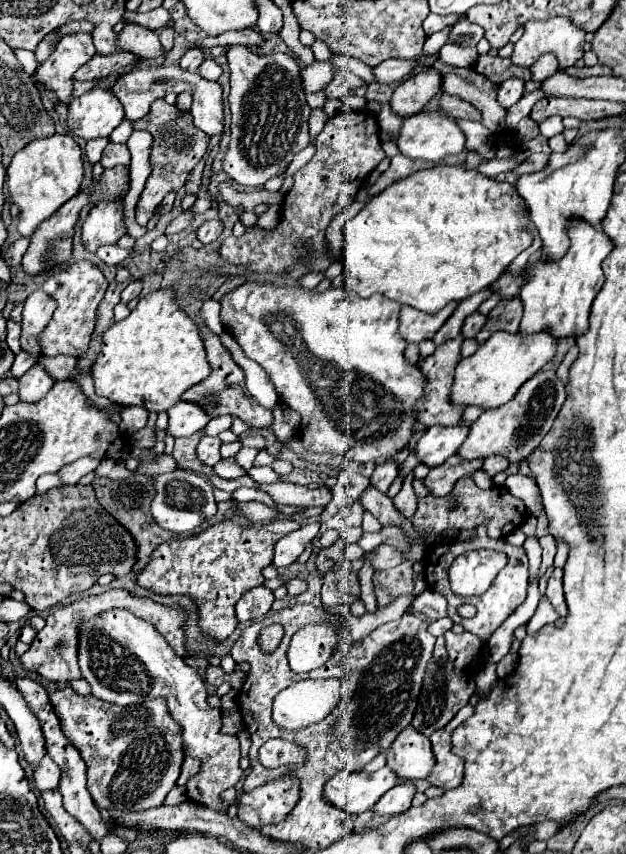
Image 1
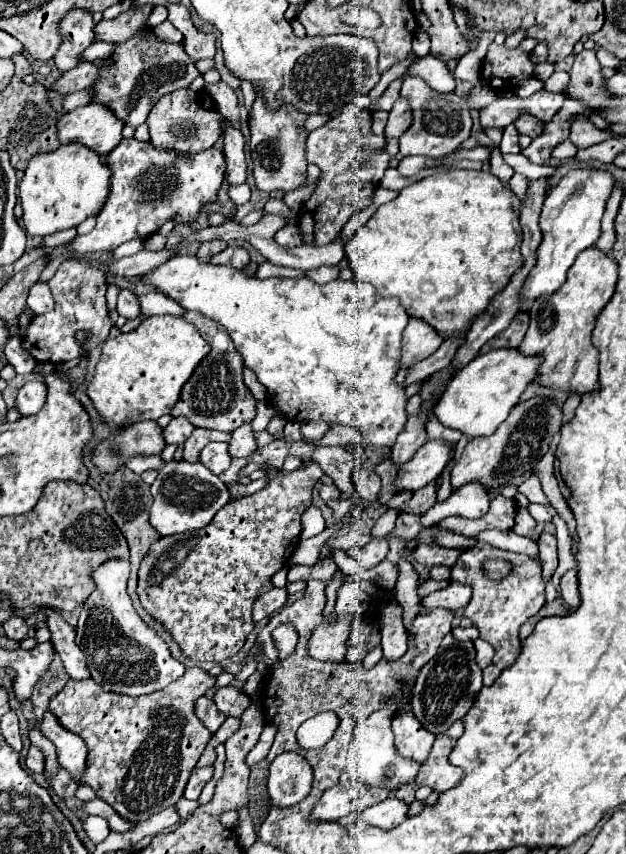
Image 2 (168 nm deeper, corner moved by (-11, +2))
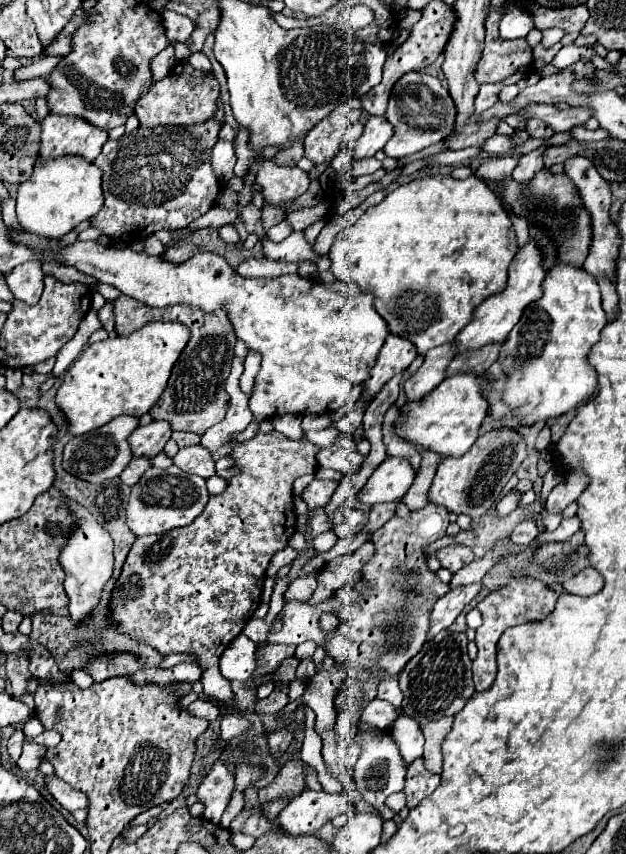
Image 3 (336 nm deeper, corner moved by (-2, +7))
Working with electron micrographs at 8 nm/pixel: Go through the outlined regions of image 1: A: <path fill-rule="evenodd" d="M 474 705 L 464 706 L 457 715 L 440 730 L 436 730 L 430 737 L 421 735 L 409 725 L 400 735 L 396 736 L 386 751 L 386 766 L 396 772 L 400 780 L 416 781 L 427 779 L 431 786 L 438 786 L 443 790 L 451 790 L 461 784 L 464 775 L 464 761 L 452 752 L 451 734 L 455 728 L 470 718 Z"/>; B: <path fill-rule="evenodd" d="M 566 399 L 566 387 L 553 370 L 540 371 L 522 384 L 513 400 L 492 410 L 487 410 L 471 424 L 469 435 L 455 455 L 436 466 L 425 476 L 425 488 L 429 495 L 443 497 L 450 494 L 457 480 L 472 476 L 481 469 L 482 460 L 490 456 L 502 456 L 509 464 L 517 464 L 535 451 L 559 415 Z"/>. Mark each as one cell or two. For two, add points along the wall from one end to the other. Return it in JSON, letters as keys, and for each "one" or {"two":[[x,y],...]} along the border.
{"A":{"two":[[429,737],[434,763],[426,778]]},"B":{"two":[[455,453],[466,460],[482,459]]}}

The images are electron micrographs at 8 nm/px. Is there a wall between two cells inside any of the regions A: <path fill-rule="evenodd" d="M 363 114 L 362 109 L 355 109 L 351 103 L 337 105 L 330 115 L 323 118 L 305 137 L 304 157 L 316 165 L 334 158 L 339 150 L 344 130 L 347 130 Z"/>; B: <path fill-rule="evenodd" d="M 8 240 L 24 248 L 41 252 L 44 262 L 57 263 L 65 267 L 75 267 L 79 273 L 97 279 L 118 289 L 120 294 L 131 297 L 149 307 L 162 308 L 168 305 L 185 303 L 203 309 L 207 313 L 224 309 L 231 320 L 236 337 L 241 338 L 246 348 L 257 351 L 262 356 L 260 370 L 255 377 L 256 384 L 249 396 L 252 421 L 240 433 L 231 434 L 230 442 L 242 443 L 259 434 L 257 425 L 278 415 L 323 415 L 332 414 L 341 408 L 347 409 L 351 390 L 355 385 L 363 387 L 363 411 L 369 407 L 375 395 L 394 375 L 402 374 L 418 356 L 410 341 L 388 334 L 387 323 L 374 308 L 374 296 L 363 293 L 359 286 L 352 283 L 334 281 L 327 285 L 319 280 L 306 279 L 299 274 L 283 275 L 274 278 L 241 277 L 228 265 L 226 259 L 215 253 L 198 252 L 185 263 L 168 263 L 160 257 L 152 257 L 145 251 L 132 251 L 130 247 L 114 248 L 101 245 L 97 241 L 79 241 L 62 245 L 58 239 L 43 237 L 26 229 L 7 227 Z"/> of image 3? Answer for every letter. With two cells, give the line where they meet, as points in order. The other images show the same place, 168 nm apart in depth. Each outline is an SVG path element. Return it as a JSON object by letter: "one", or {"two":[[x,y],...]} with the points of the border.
{"A":"one","B":{"two":[[387,333],[374,364],[362,382],[362,386]]}}

